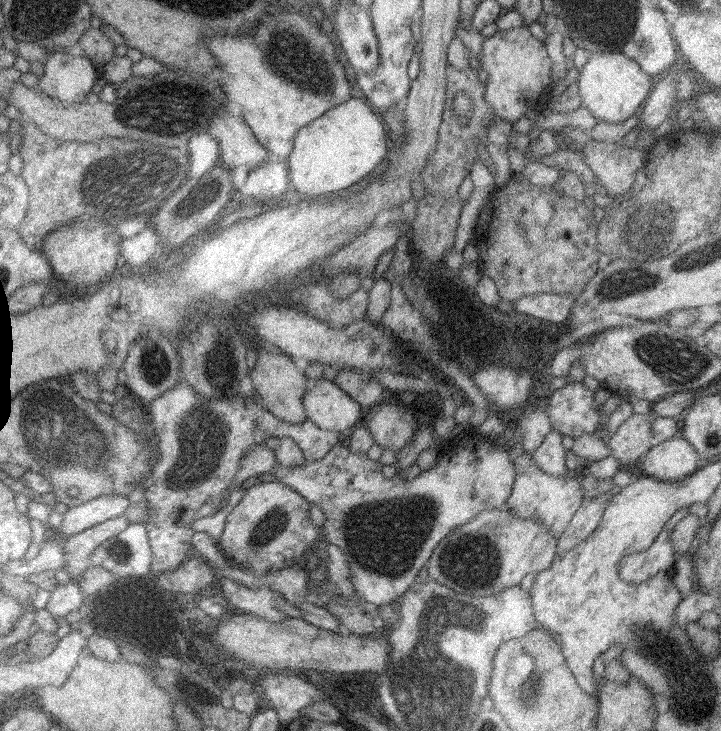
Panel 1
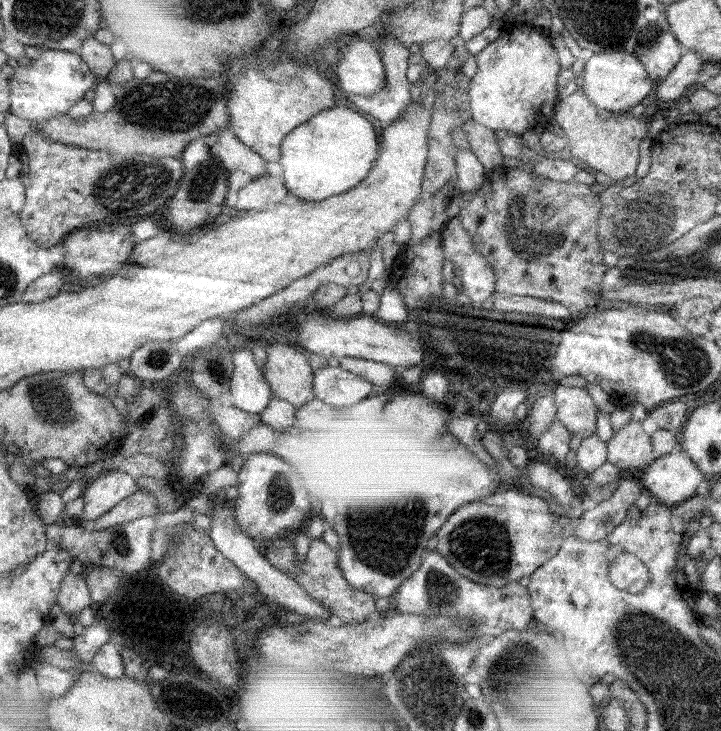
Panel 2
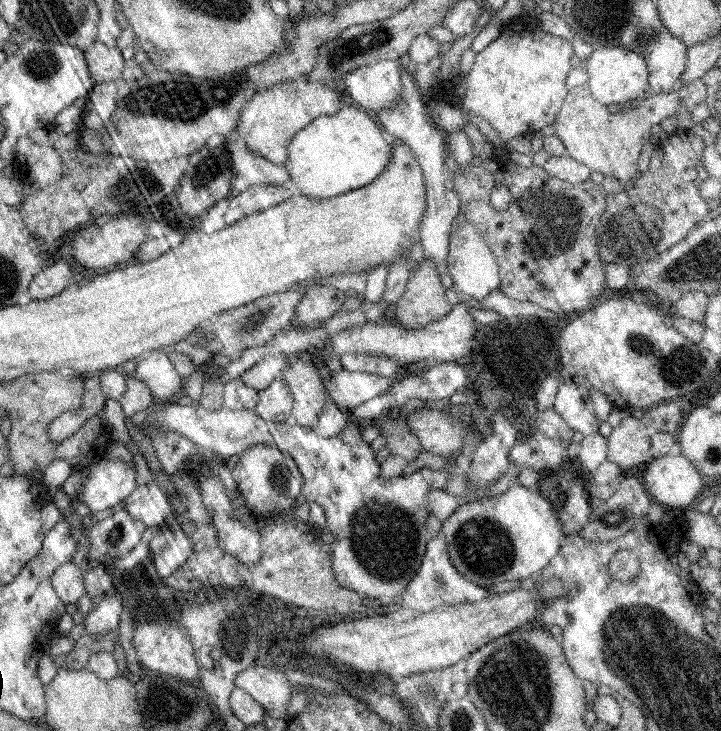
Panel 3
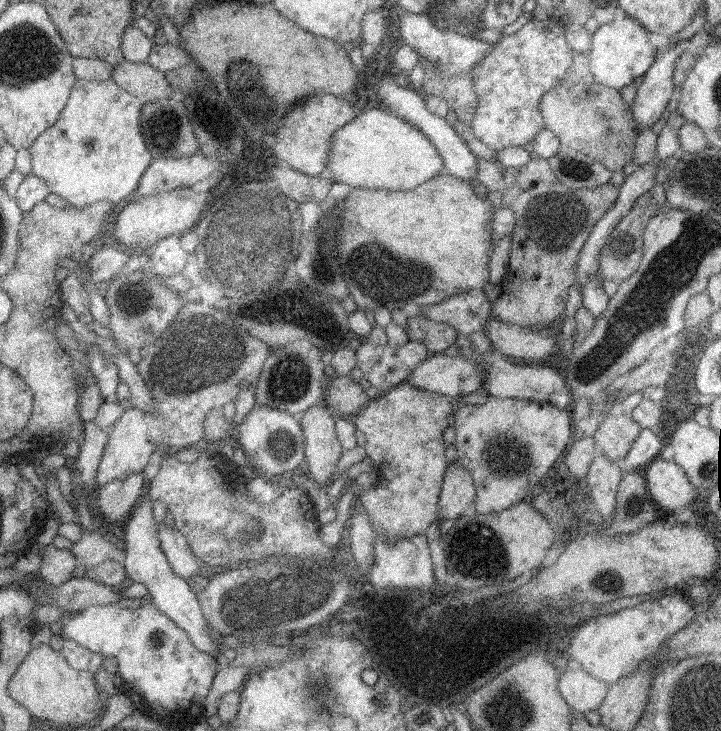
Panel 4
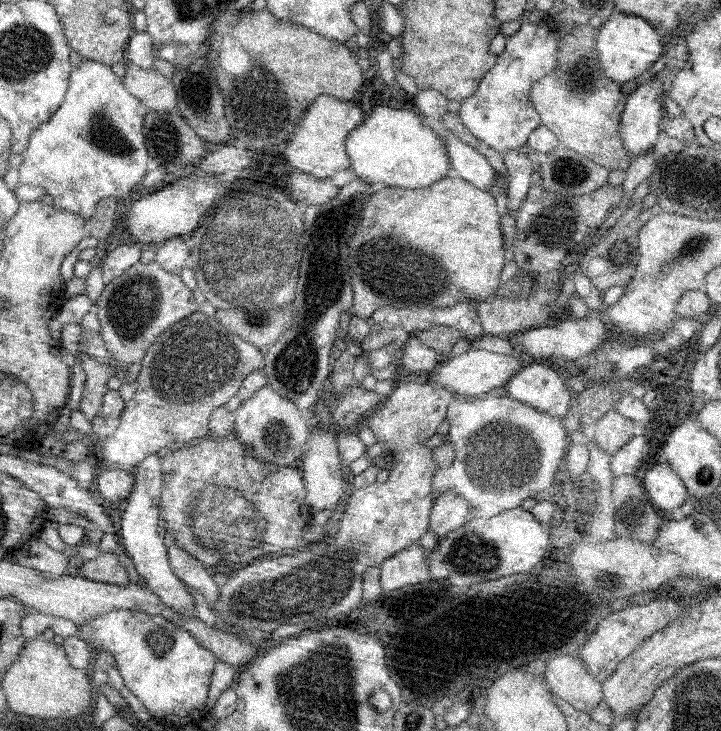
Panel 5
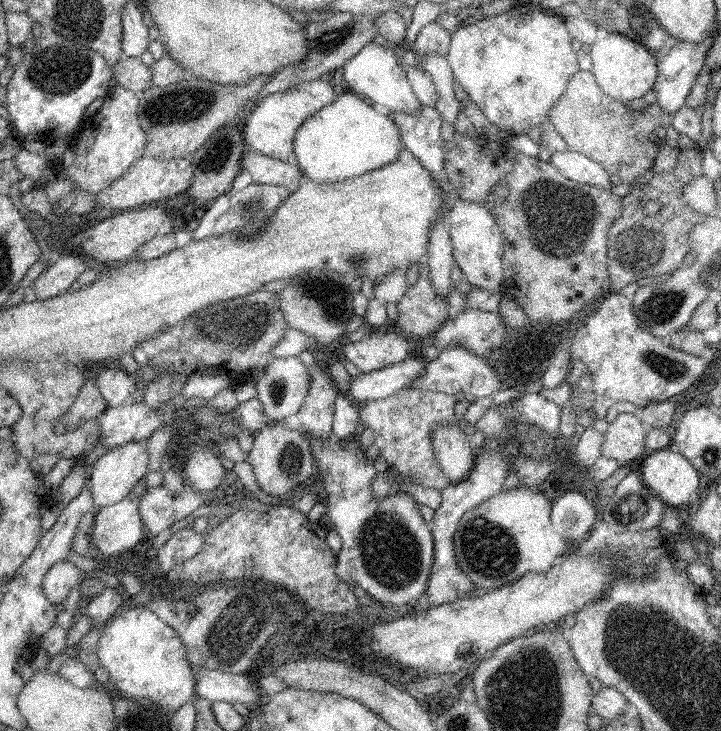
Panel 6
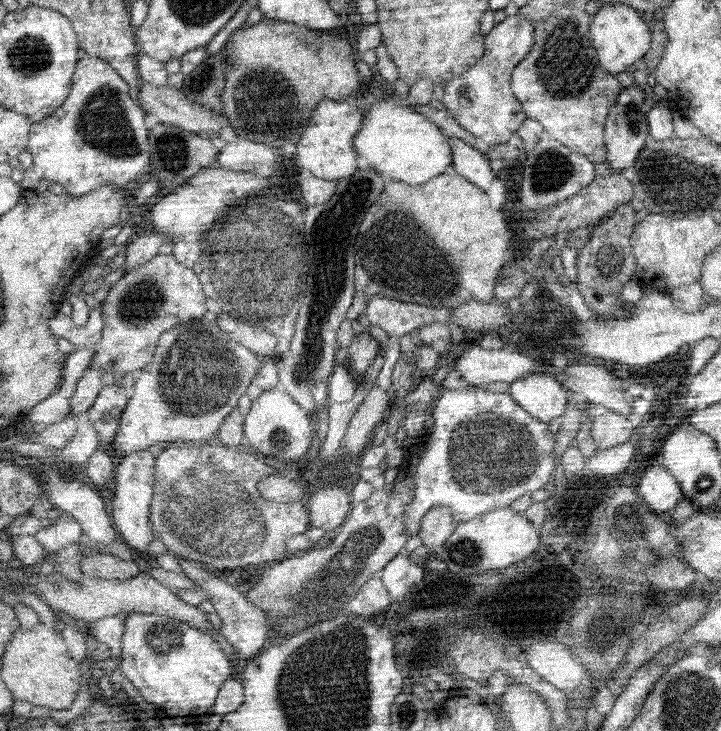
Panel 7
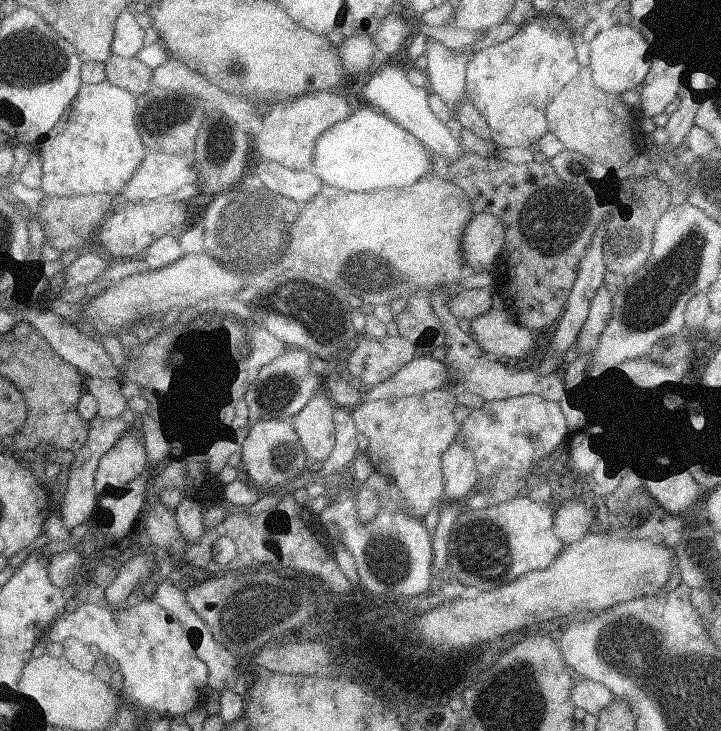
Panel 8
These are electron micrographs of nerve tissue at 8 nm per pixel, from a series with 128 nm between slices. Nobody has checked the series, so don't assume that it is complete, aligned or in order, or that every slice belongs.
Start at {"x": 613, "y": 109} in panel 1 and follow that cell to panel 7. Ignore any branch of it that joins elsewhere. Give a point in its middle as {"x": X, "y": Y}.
{"x": 620, "y": 35}

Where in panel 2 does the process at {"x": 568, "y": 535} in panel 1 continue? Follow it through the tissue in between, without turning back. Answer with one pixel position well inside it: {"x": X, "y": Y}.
{"x": 594, "y": 525}

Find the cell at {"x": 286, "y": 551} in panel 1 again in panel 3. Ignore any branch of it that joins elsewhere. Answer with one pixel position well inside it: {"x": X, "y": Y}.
{"x": 269, "y": 480}

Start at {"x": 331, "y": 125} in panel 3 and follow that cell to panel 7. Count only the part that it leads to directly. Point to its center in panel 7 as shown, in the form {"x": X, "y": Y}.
{"x": 401, "y": 145}

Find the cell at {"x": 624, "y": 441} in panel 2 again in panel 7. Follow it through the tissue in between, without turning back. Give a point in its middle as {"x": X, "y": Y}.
{"x": 612, "y": 430}

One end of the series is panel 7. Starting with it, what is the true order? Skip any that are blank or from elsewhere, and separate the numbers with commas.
7, 5, 4, 8, 6, 3, 2, 1

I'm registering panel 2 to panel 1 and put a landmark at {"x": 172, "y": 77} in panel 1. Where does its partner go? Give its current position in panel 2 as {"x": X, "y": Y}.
{"x": 161, "y": 82}

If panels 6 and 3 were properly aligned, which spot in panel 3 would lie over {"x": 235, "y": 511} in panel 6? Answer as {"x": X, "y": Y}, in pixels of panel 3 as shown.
{"x": 228, "y": 513}

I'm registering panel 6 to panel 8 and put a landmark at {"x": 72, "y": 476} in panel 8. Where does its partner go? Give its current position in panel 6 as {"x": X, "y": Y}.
{"x": 76, "y": 474}

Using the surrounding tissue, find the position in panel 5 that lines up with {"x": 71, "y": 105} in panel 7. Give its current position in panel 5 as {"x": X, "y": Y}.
{"x": 63, "y": 100}

